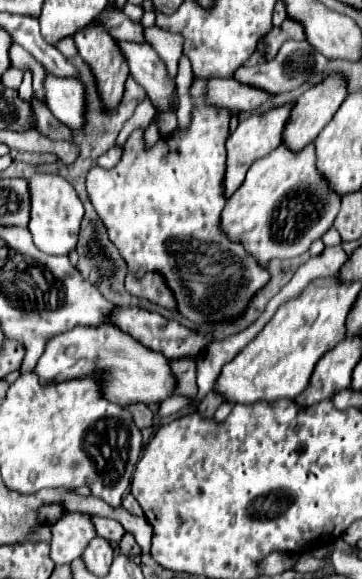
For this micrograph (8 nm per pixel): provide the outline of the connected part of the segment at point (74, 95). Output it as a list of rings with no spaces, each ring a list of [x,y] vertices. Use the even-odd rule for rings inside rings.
[[[47,73],[43,81],[45,89],[45,103],[51,113],[71,129],[79,129],[85,119],[85,97],[83,97],[83,83],[75,77],[55,77]]]

